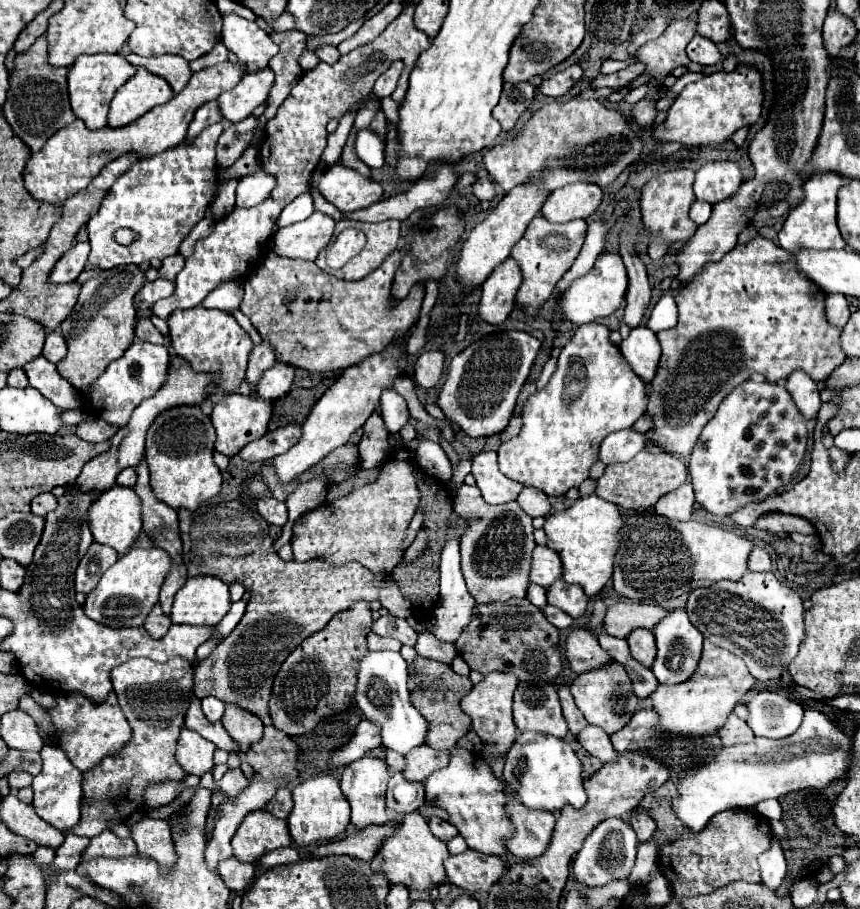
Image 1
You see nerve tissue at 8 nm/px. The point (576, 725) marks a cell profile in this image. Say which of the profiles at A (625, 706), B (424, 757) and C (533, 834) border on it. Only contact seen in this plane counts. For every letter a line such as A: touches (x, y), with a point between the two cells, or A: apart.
A: touches (576, 704)
B: apart
C: apart

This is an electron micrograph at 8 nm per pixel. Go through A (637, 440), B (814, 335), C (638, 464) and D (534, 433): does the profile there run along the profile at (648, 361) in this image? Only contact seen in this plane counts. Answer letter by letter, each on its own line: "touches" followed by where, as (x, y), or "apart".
A: apart
B: touches (659, 357)
C: apart
D: touches (630, 366)

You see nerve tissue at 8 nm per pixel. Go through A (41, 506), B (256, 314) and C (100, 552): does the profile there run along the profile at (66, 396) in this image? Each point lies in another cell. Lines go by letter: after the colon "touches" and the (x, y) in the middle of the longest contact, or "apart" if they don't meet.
A: apart
B: apart
C: apart

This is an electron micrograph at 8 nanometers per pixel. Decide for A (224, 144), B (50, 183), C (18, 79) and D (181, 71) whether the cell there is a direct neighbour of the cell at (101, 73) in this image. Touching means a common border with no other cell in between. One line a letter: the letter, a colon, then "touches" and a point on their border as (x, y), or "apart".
A: apart
B: touches (89, 127)
C: touches (68, 95)
D: touches (128, 61)

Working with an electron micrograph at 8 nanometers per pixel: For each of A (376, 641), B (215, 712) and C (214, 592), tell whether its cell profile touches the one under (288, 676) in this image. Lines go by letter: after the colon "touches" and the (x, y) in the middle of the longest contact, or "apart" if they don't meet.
A: touches (367, 641)
B: apart
C: apart

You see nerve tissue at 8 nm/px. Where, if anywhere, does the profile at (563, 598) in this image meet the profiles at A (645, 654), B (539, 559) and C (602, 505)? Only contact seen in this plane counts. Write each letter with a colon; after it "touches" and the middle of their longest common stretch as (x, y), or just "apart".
A: apart
B: touches (553, 581)
C: touches (577, 584)

